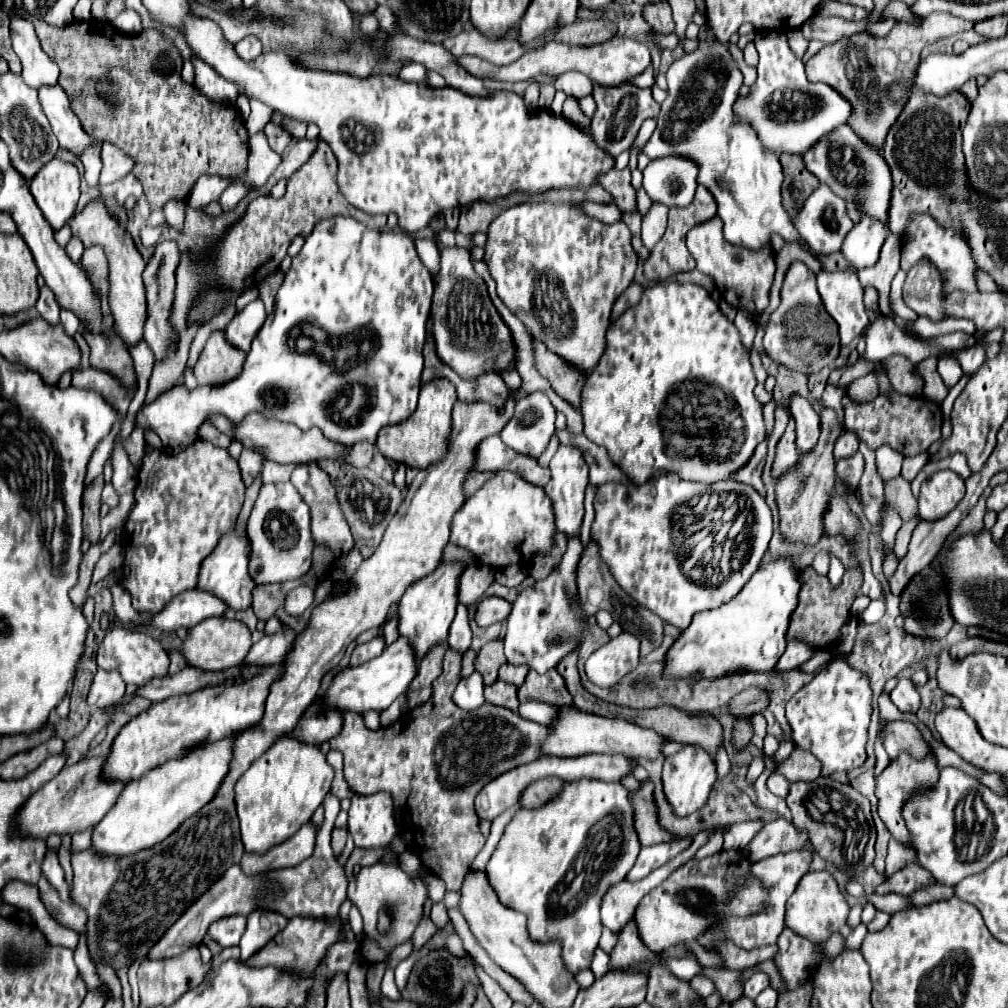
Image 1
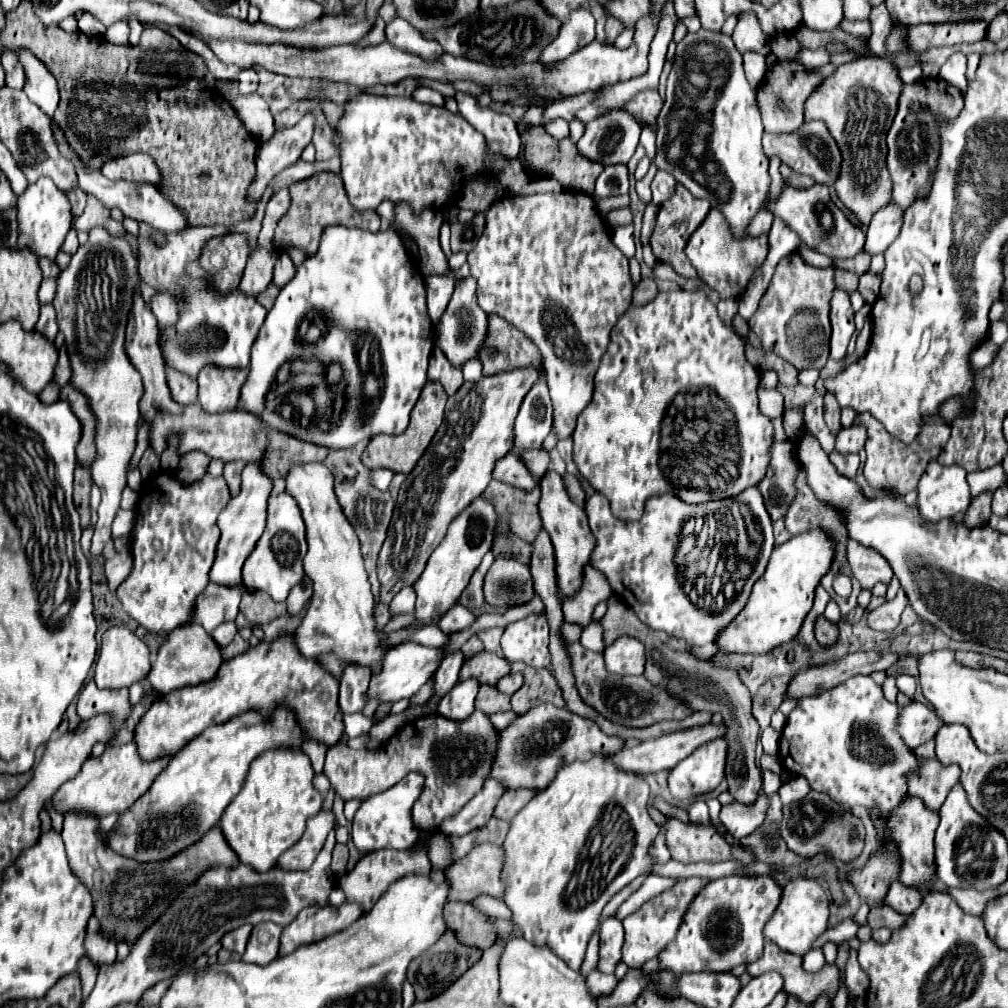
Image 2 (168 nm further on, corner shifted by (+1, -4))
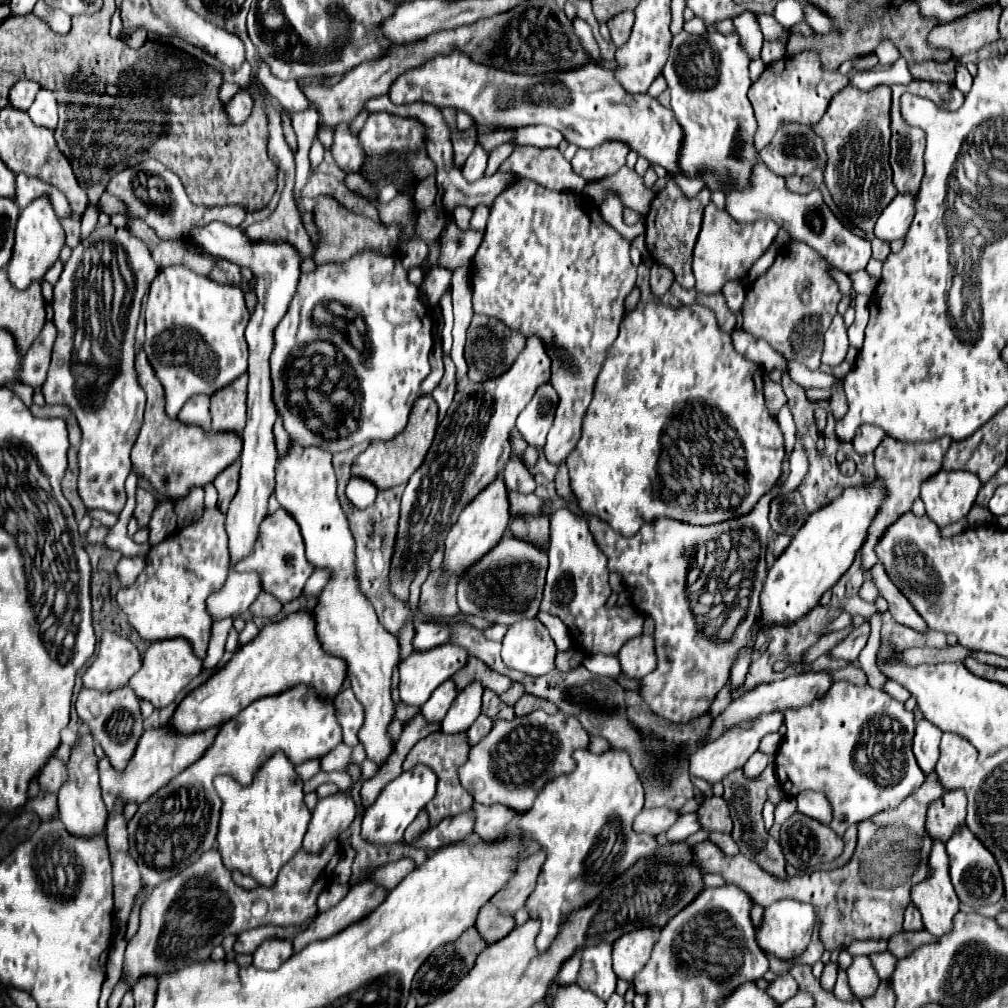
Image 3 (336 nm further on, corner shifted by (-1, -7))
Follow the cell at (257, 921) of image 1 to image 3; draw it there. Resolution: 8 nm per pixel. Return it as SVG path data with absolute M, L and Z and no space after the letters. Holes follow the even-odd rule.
M266 939L256 951L254 951L254 967L264 971L278 969L290 955L292 955L292 943L288 939Z

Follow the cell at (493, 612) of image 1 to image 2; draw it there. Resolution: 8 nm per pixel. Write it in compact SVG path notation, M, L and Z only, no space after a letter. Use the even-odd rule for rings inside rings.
M452 606L444 616L440 616L436 626L444 634L452 634L452 632L460 632L468 628L472 622L474 622L474 614L470 610L466 610L464 606Z

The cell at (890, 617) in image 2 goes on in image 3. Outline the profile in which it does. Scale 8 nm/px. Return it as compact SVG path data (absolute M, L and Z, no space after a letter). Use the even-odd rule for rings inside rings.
M866 623L856 627L840 645L836 645L830 653L834 657L840 657L840 659L848 659L852 663L856 663L858 659L858 653L864 649L866 641L868 641L868 635L870 635L870 629L866 629Z

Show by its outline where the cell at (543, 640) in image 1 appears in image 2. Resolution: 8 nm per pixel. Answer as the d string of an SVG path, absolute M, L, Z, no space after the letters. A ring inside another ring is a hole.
M530 614L510 624L502 634L502 652L508 662L524 662L532 668L550 666L546 616Z

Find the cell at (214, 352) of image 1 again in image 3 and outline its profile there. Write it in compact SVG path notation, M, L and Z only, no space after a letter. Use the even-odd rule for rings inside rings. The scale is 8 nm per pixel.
M240 375L230 385L210 395L210 415L214 431L242 431L246 423L246 383L248 375Z

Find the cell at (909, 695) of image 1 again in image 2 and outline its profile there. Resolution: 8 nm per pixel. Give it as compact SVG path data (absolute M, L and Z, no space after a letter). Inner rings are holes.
M912 702L904 708L900 708L900 718L898 718L898 732L904 738L906 746L910 750L916 750L918 746L926 744L936 736L936 732L942 726L942 720L924 704Z

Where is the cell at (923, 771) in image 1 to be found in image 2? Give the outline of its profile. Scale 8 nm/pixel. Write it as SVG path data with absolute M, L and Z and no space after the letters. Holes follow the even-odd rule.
M906 796L892 810L892 816L888 818L888 826L892 828L892 838L896 840L900 848L900 856L902 856L900 882L920 892L928 892L928 886L936 880L936 864L934 864L934 832L938 828L936 812L926 810L922 800Z

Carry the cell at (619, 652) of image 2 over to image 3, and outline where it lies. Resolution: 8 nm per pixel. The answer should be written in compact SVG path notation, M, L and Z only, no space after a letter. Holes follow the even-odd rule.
M638 635L622 645L618 651L618 661L622 667L622 675L642 679L656 667L654 655L654 637L652 635Z

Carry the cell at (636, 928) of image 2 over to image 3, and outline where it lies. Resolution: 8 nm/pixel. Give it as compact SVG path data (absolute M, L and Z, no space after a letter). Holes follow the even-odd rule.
M640 927L636 931L630 931L622 935L614 943L614 971L620 979L632 981L642 967L648 963L652 947L656 945L660 937L662 927Z

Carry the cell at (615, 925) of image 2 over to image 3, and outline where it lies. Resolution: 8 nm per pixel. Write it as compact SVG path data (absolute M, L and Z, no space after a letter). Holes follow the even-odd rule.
M612 943L586 947L582 953L582 967L576 983L582 983L582 987L608 1001L616 989L616 979L618 977L612 969Z

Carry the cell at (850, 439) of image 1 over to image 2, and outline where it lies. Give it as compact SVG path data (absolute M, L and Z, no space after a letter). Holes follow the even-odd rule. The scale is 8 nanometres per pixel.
M854 424L854 426L838 432L836 450L842 454L860 452L864 448L864 442L866 442L866 430L860 424Z

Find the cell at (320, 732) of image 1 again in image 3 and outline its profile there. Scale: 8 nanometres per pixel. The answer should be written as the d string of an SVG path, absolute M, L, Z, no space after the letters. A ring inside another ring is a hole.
M292 613L282 621L266 625L254 641L240 647L234 657L222 669L218 669L206 683L190 691L180 701L166 725L176 729L180 735L206 731L238 715L242 711L242 701L250 705L260 697L282 693L300 683L310 685L318 693L318 697L332 699L338 695L344 677L346 663L340 657L322 651L316 639L312 613Z

